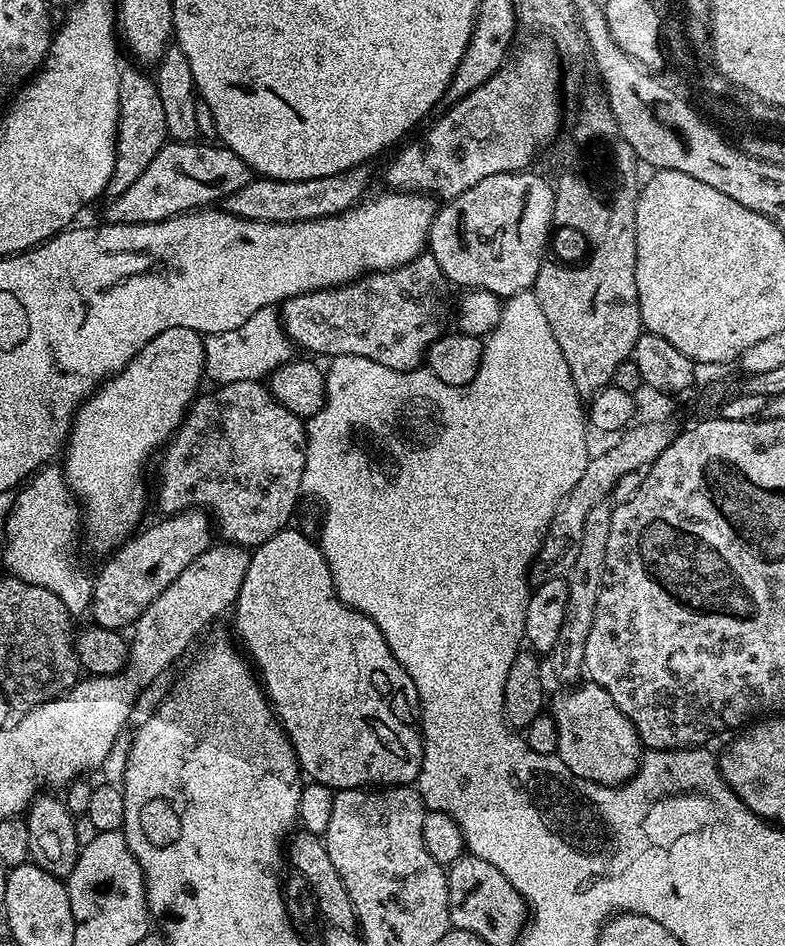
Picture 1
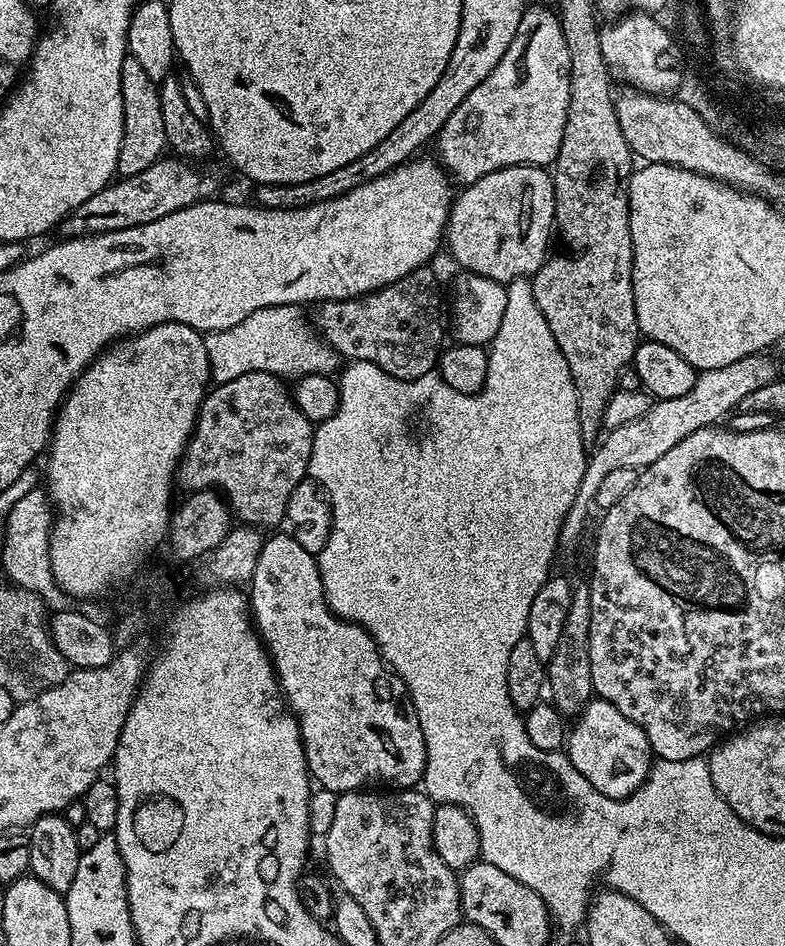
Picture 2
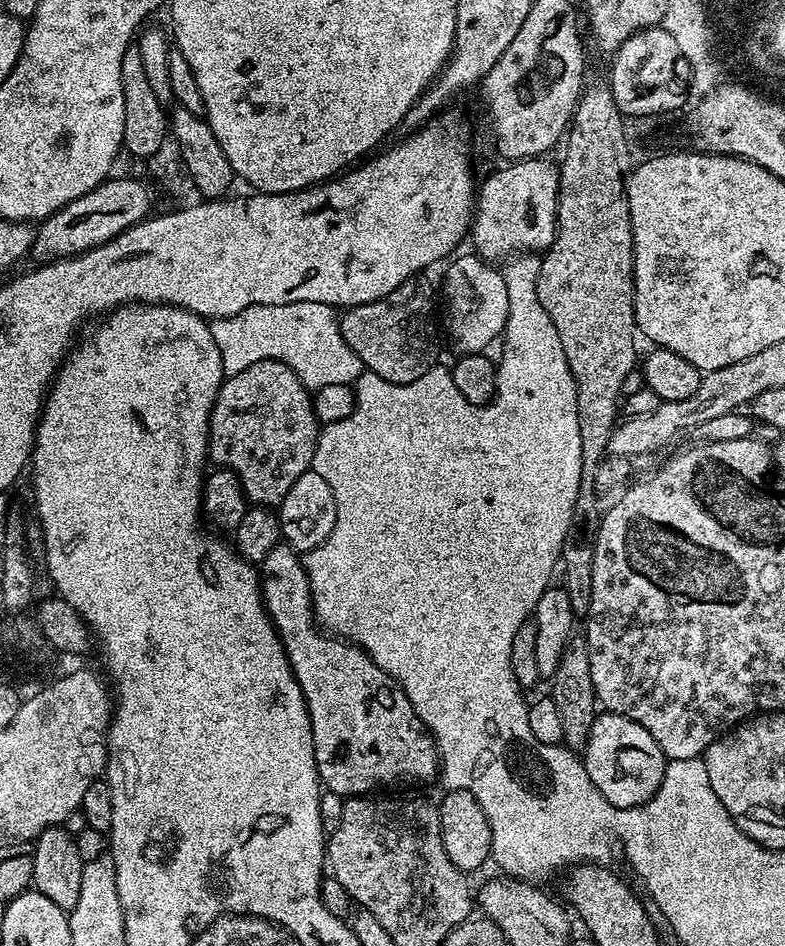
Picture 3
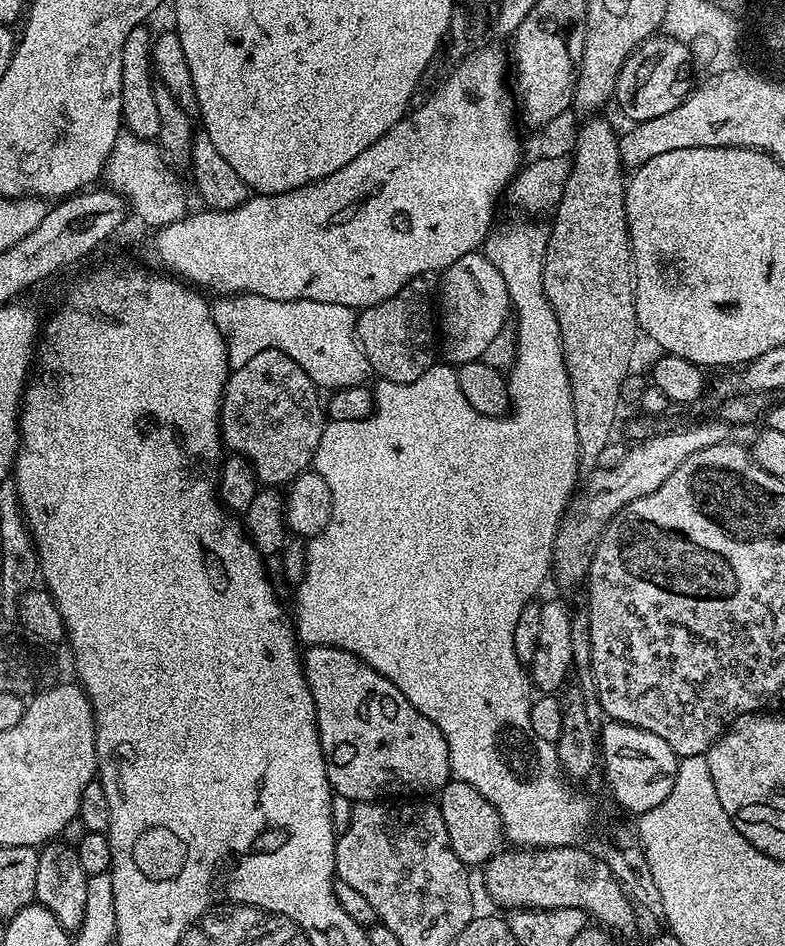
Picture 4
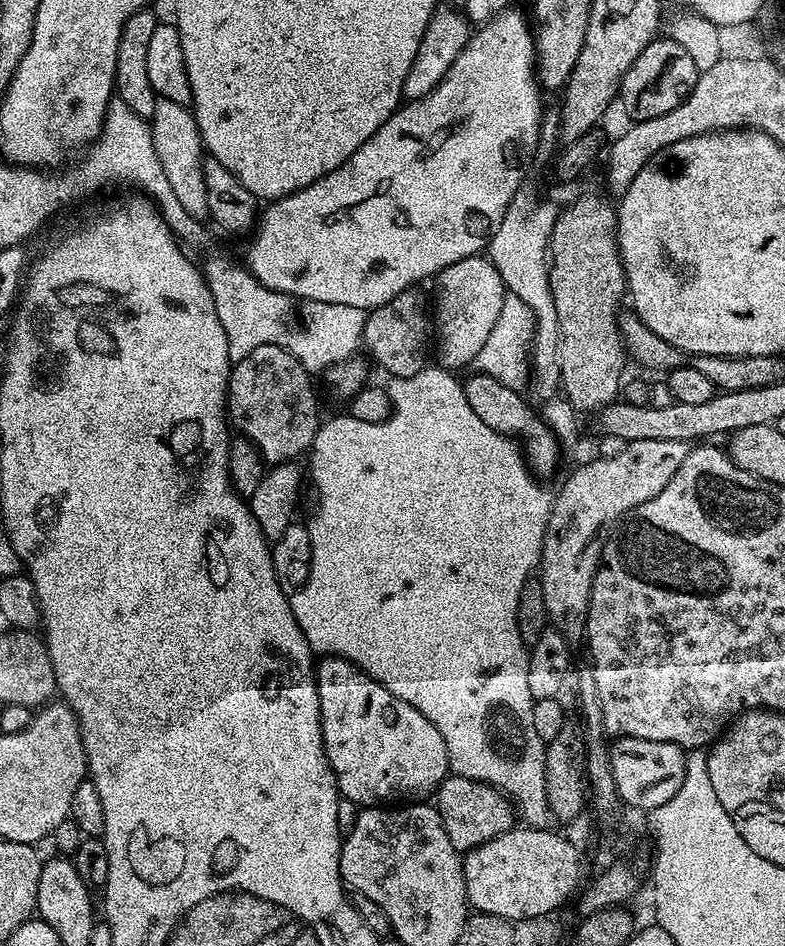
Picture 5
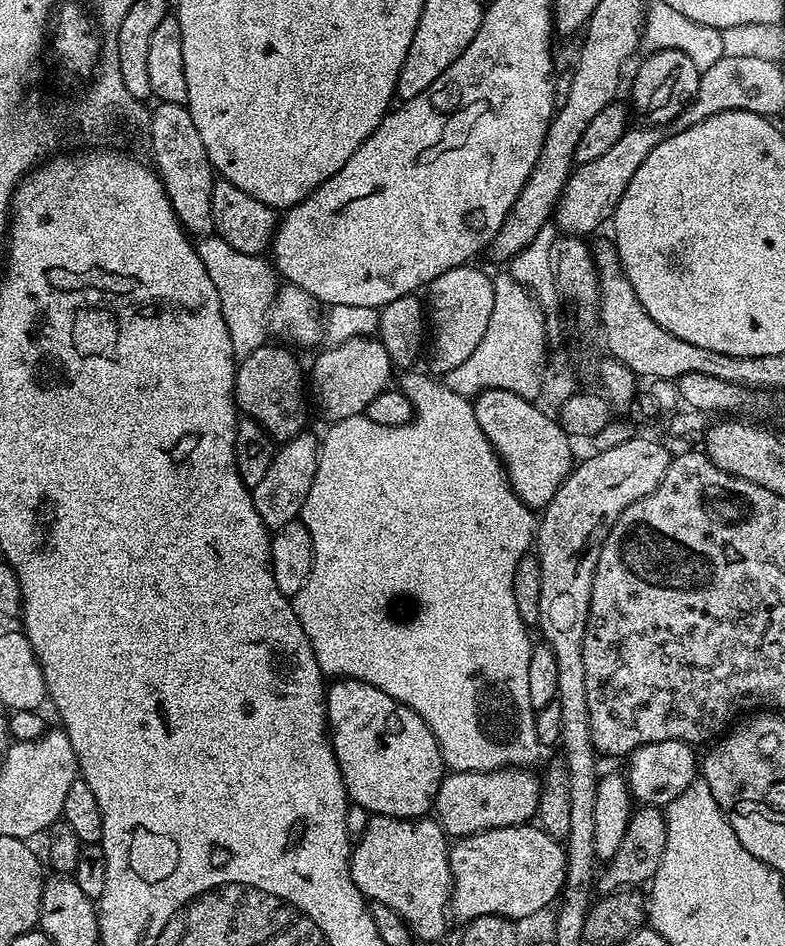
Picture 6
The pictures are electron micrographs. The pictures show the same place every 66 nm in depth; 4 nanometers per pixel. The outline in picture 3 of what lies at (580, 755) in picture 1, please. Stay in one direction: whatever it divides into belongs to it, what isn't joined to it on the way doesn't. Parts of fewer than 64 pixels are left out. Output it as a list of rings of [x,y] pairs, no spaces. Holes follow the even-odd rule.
[[[607,710],[597,715],[590,739],[582,749],[582,759],[590,782],[615,808],[633,808],[645,804],[662,786],[666,757],[660,743],[638,722]]]

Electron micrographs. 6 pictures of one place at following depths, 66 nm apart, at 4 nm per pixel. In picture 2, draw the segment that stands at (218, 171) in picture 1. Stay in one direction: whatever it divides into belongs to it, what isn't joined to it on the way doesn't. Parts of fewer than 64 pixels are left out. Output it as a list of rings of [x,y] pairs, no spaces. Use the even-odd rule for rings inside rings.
[[[184,158],[168,159],[155,160],[150,167],[142,170],[142,174],[117,179],[98,190],[94,198],[86,198],[84,205],[64,221],[63,235],[71,238],[85,233],[113,232],[142,226],[146,222],[158,222],[158,218],[166,218],[166,214],[174,214],[174,210],[199,204],[202,200],[211,200],[217,195],[216,187],[220,180],[210,169],[199,168],[196,165],[199,163]]]

